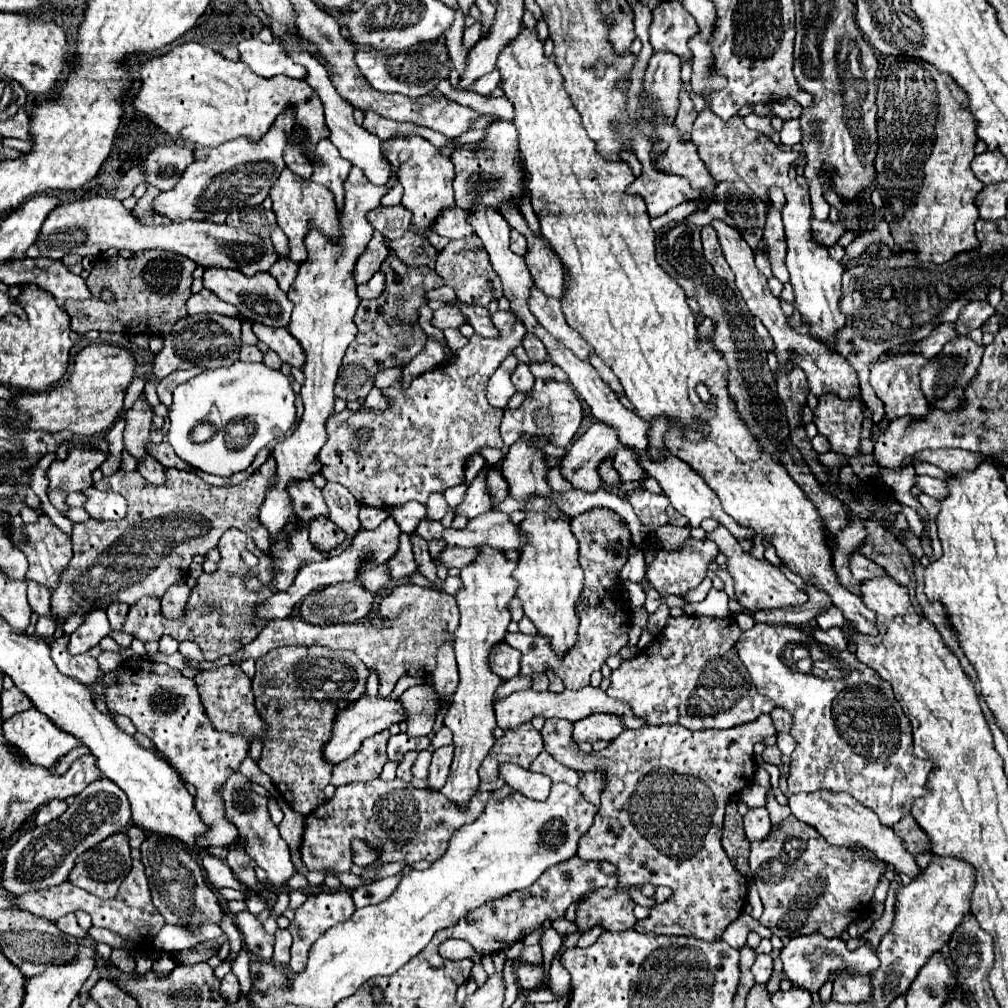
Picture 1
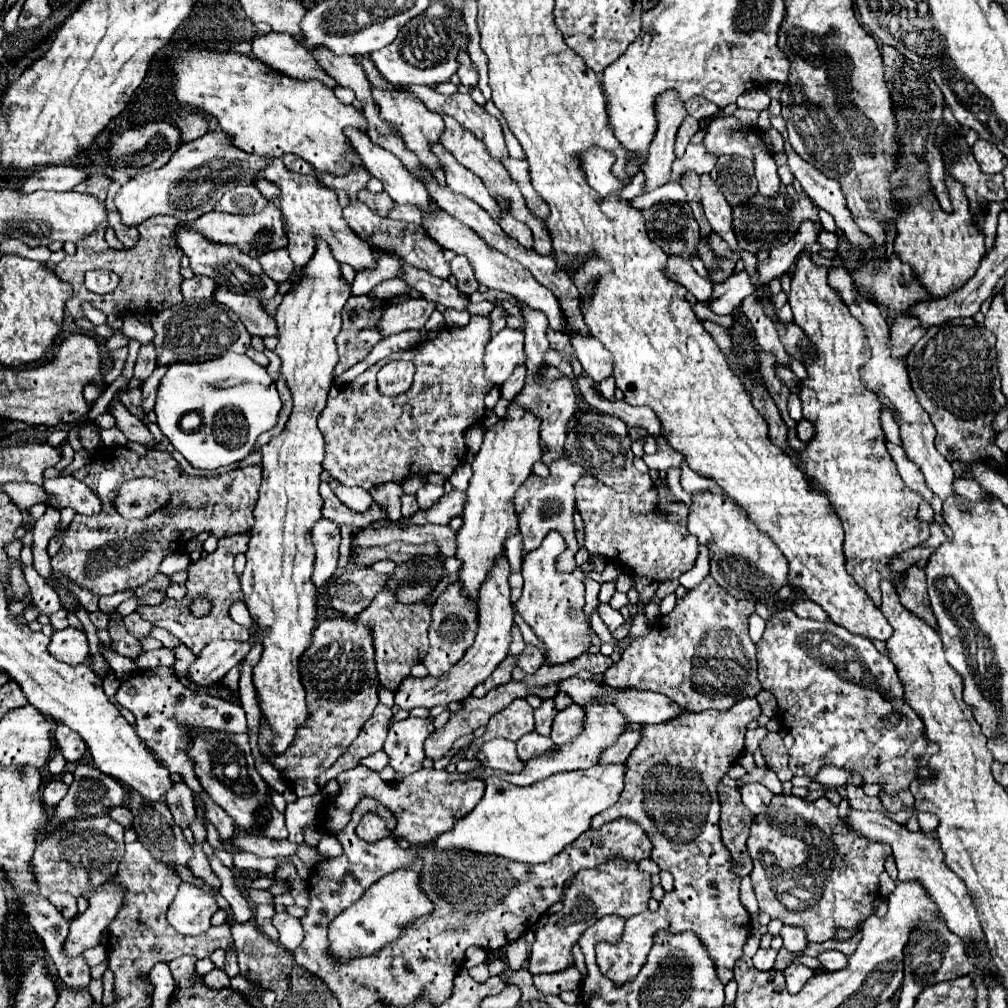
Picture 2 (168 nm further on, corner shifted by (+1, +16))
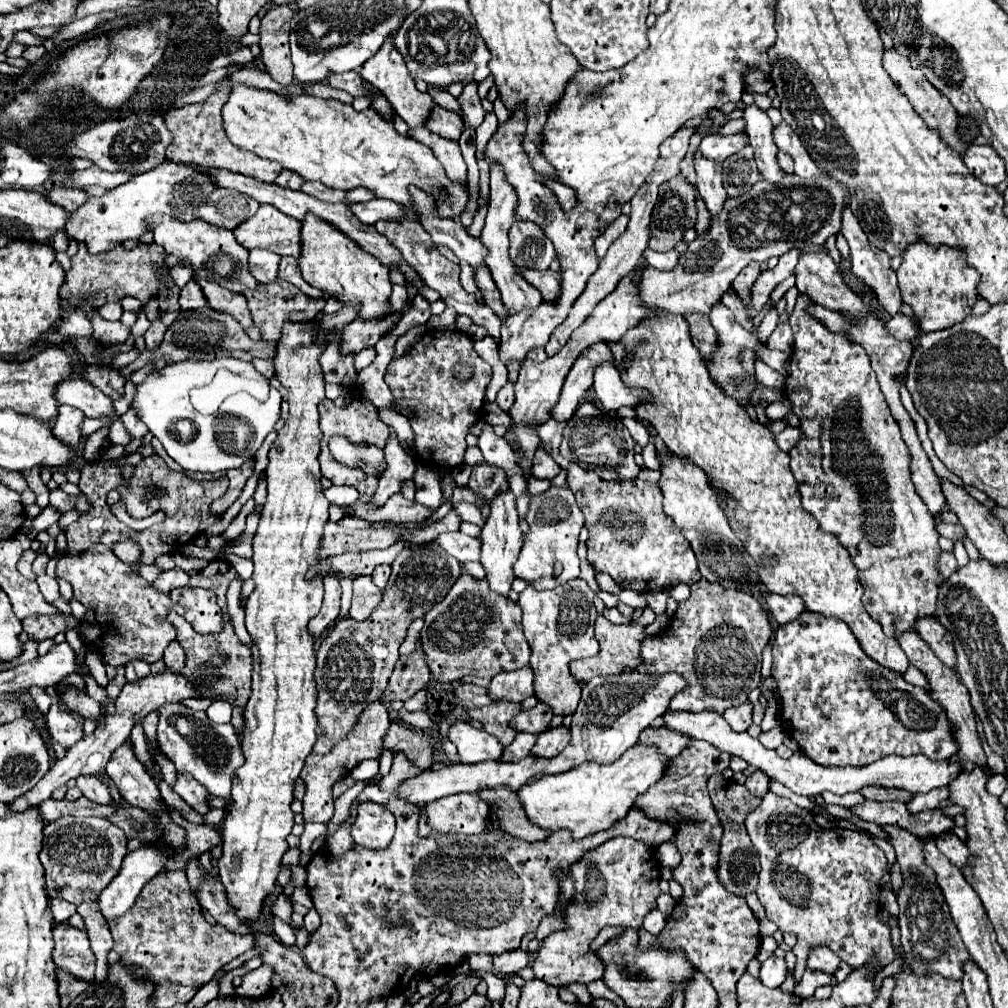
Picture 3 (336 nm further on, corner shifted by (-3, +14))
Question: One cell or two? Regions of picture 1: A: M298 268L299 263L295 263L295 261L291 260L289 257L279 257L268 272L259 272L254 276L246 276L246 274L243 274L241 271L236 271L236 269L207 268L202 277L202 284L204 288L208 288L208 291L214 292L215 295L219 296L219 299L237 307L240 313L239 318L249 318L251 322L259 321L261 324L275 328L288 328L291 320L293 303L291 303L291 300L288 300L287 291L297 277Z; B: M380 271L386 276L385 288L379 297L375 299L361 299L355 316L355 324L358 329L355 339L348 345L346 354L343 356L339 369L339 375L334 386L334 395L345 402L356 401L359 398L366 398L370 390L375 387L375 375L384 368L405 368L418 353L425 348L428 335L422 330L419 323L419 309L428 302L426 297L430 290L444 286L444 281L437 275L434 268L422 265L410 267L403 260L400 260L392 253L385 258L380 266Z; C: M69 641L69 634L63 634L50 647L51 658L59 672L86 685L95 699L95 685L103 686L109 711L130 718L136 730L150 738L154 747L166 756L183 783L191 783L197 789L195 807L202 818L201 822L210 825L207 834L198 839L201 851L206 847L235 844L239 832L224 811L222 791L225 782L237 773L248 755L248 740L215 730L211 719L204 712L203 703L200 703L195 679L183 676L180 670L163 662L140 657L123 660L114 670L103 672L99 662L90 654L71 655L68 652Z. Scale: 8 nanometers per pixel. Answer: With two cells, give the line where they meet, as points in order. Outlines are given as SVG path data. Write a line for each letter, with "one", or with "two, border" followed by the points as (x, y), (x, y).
A: two, border (268, 271), (278, 285), (286, 292)
B: one
C: one

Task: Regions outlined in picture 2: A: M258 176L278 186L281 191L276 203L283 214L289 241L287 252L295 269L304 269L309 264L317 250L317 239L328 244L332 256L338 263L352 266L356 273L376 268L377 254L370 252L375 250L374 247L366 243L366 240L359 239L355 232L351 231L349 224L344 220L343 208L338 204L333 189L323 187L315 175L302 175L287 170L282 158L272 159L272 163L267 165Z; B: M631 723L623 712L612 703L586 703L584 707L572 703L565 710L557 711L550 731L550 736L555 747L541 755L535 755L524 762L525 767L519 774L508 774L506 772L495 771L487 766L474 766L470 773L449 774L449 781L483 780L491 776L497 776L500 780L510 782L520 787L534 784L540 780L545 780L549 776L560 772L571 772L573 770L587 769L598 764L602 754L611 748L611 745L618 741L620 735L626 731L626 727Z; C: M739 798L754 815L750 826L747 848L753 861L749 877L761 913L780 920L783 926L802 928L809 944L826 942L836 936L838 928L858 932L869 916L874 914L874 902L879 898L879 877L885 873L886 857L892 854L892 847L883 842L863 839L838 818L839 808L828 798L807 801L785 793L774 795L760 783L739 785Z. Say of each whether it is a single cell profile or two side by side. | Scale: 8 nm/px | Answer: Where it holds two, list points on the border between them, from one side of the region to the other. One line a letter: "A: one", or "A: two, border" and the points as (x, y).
A: one
B: two, border (584, 707), (582, 731), (572, 739), (555, 746)
C: two, border (774, 795), (769, 801), (768, 807), (754, 817)

